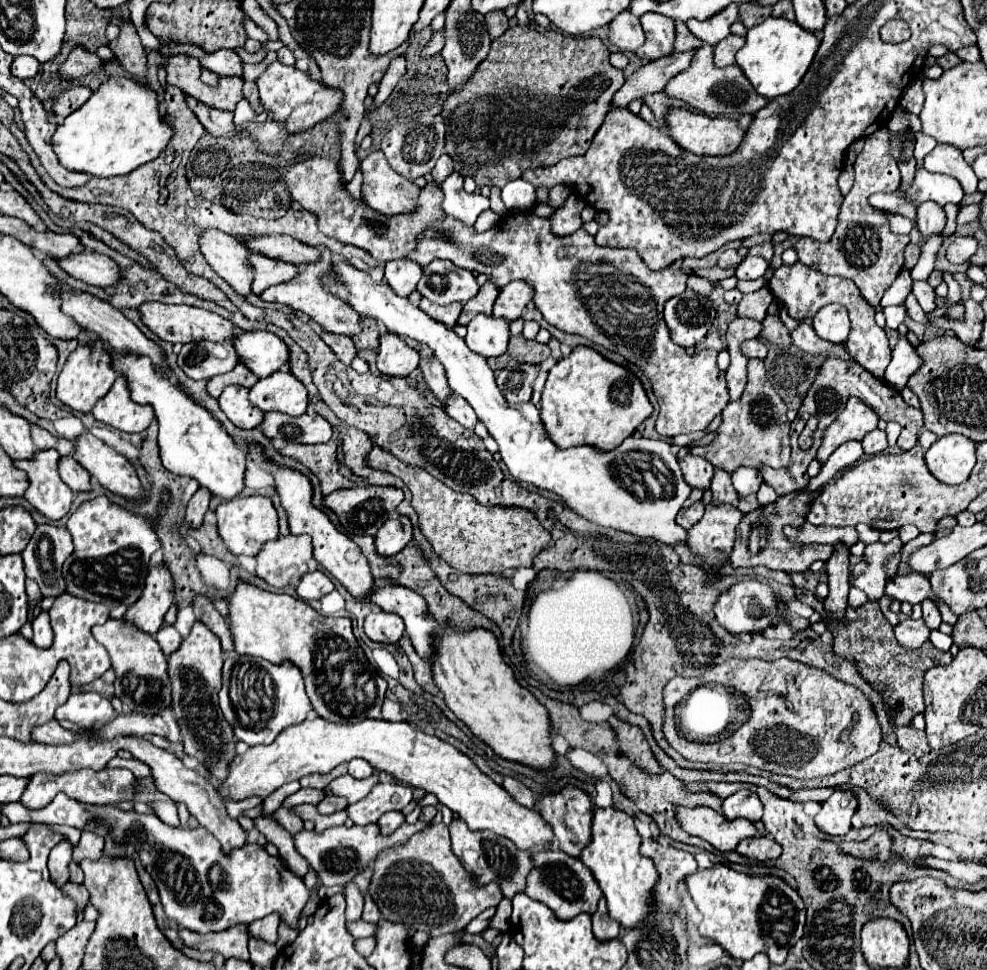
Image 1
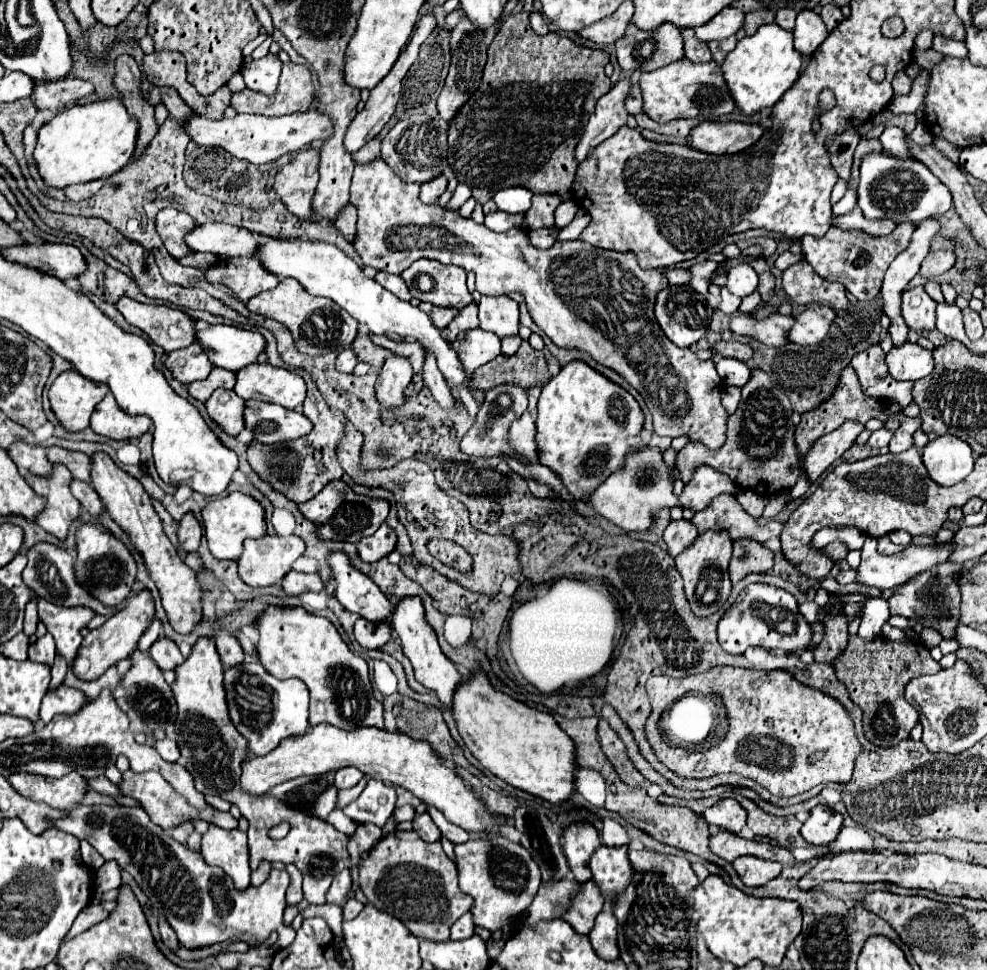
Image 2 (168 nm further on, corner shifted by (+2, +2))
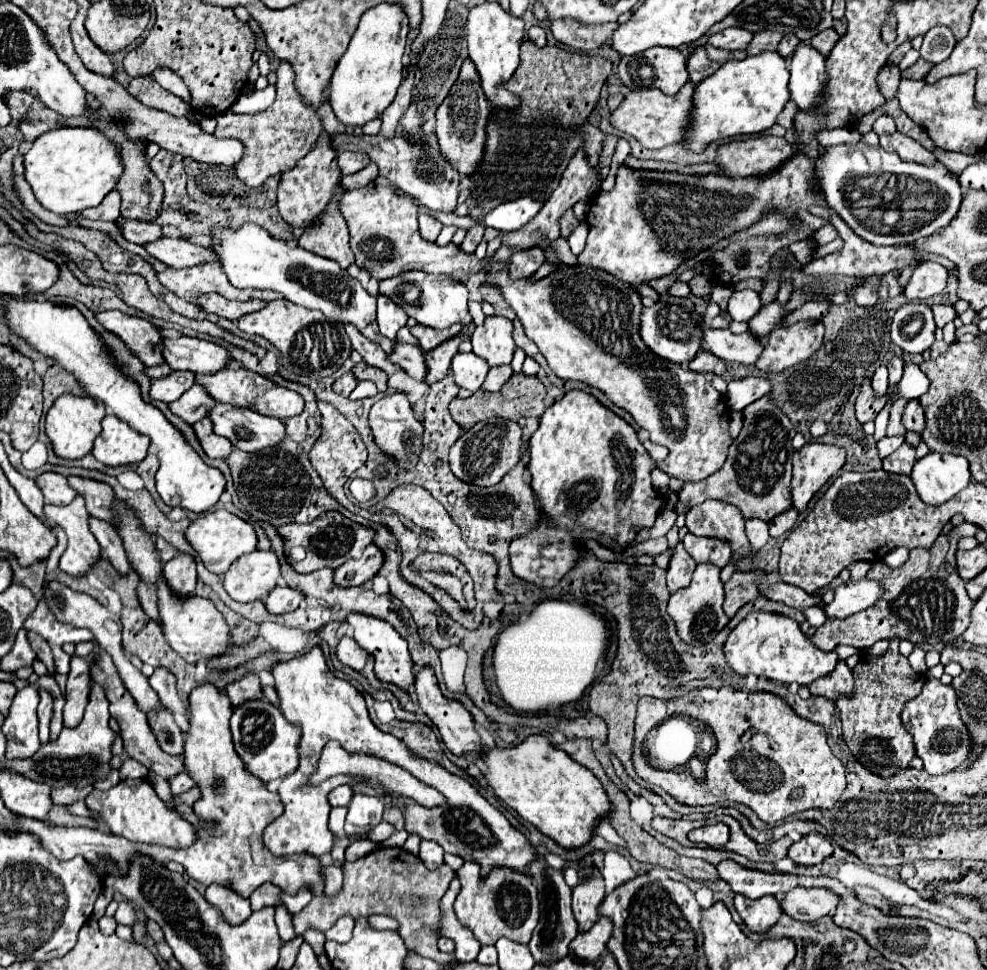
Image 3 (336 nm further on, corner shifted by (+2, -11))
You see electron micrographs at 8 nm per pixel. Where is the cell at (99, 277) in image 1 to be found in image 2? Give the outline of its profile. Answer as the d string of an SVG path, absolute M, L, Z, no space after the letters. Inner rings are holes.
M21 244L21 246L9 246L1 248L5 258L11 258L11 262L19 262L23 266L31 266L39 272L51 274L55 278L75 278L85 270L85 260L81 252L75 246L67 244Z

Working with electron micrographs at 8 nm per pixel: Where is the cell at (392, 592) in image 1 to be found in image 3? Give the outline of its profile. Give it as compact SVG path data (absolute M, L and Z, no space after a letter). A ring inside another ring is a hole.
M417 667L413 685L415 685L415 693L417 693L417 699L419 699L419 705L421 705L423 713L433 721L433 725L437 725L439 735L441 735L443 743L447 745L447 749L453 751L455 755L463 755L463 753L469 751L473 755L473 759L477 759L477 755L481 753L481 739L479 739L479 735L473 727L473 717L459 701L447 699L441 693L435 671L431 667Z

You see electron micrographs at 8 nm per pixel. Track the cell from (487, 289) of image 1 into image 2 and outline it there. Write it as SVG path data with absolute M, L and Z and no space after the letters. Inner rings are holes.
M469 304L465 306L463 310L459 310L457 318L445 328L441 330L443 338L447 338L447 342L453 342L457 338L459 332L465 332L465 330L471 330L471 328L477 328L479 326L479 318L477 318L477 304Z

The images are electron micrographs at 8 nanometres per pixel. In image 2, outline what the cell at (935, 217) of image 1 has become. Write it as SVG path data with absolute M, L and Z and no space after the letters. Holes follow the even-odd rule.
M927 218L919 224L919 228L913 232L913 238L911 238L911 244L907 250L903 250L889 266L887 274L885 274L885 280L883 280L883 288L881 288L881 298L883 298L883 310L885 314L891 318L891 326L889 326L889 334L891 334L891 340L893 340L893 346L901 346L903 342L907 342L907 332L909 328L905 326L903 318L901 318L901 310L899 310L899 304L901 304L901 292L905 290L905 286L909 284L909 280L919 272L919 266L923 262L923 258L927 256L929 252L929 246L931 246L931 240L933 236L939 232L939 222L935 218Z

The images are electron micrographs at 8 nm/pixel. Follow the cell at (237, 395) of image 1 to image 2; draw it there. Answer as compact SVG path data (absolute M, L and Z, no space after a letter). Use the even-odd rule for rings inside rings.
M215 390L205 408L209 418L229 436L237 436L243 430L243 400L233 390Z

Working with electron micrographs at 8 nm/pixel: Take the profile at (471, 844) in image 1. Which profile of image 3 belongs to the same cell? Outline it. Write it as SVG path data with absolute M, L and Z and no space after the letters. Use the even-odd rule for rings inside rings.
M465 861L457 875L461 881L461 891L453 905L455 915L463 927L473 931L481 945L495 945L501 937L517 943L529 943L539 919L539 899L531 875L509 867L493 867L491 873L483 877L481 865L473 861Z

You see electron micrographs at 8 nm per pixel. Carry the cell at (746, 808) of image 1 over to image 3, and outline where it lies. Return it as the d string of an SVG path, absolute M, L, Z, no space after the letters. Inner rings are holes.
M713 823L713 825L707 825L707 827L699 827L699 829L693 829L689 833L689 839L693 843L705 843L709 847L723 847L727 841L729 841L729 827L725 823Z

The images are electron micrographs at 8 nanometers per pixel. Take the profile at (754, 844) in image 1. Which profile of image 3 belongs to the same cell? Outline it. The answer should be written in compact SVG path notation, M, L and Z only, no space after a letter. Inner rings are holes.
M735 895L735 909L751 931L767 931L773 923L777 923L781 915L779 901L773 895L765 895L761 899L747 899L743 895Z

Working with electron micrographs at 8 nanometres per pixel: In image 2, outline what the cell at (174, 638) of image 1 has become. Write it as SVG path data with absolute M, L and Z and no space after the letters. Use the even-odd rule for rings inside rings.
M161 636L149 650L149 656L155 660L157 666L161 666L161 670L175 670L177 664L183 662L183 656L179 652L179 648L175 646L173 640Z

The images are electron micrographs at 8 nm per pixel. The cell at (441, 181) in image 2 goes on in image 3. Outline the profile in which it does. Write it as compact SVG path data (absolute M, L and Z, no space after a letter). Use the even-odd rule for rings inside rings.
M419 213L419 229L421 229L421 235L425 239L435 241L437 235L439 235L439 231L441 231L441 227L443 225L441 225L441 221L437 217L433 217L429 213Z

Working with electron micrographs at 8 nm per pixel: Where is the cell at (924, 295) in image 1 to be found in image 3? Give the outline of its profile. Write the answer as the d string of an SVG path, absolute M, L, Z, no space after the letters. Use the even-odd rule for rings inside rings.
M907 303L897 309L891 323L891 341L909 353L923 353L935 343L933 313L925 303Z

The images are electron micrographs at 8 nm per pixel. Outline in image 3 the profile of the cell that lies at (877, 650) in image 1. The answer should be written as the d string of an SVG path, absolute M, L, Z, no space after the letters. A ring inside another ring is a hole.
M891 639L891 645L885 655L863 655L853 667L855 689L851 695L841 695L837 701L841 721L843 721L843 739L853 755L873 773L889 777L899 769L907 767L915 755L913 737L907 735L901 723L901 711L907 699L913 699L921 693L927 677L913 671L909 659L899 653L899 639Z

